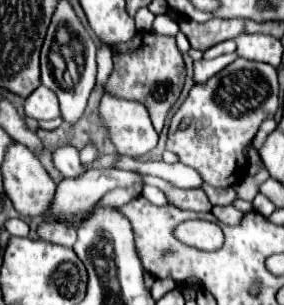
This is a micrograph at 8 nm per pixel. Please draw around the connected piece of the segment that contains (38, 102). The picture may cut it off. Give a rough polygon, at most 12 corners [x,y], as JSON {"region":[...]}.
{"region":[[39,86],[25,100],[25,116],[53,120],[61,116],[53,90]]}

